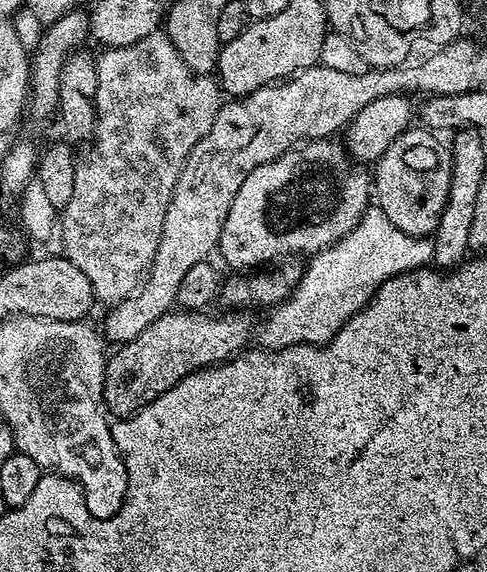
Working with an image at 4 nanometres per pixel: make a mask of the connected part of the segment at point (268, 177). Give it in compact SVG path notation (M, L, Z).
M328 137L299 143L272 163L256 167L256 171L240 183L240 191L236 191L236 199L232 199L228 207L228 219L224 219L224 227L220 231L217 256L222 256L234 268L231 270L254 271L293 258L290 257L293 253L313 255L332 247L332 243L344 239L348 231L355 229L366 210L371 208L372 177L362 169L365 168L356 167L341 140Z

